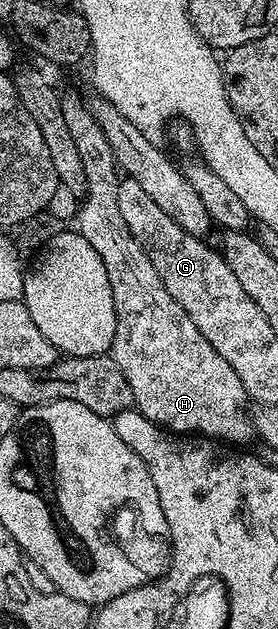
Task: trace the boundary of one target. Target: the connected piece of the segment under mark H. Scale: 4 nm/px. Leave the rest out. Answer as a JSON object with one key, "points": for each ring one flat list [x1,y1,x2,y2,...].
{"points":[[61,94,61,107,63,108,63,120,67,120,67,128,75,140,75,149,83,160,83,176,85,177,85,193,80,199,81,211,77,214,75,229,82,234,99,252,99,260,103,260,103,268,107,268,107,280,111,280,111,296,113,307,117,317,117,331,113,337,113,349,111,357,123,372,127,384,133,393,133,406,147,416,157,426,163,426,166,430,182,436,204,436,209,440,220,440,225,444,237,444,233,442,254,441,255,431,251,421,250,411,245,411,247,395,243,388,243,380,235,376,235,368,203,340,203,332,195,328,191,316,179,308,179,304,167,292,163,280,159,280,159,272,151,264,147,252,135,240,133,233,127,228,127,220,119,213,119,167,111,146,103,136,99,124,95,120,92,109,77,94]]}

